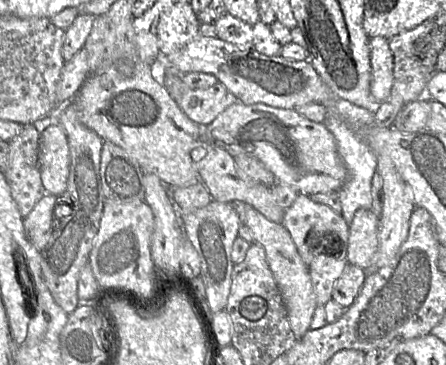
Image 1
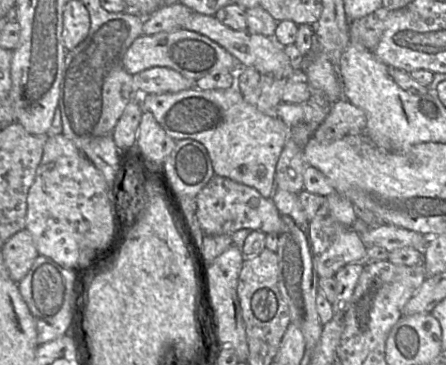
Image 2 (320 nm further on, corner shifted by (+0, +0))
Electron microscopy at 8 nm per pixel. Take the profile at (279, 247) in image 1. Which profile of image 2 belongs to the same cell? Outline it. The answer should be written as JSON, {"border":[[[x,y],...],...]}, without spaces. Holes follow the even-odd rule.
{"border":[[[237,76],[234,77],[233,85],[225,90],[202,90],[195,86],[178,93],[145,94],[138,99],[143,111],[151,112],[172,139],[192,139],[201,143],[208,151],[216,175],[252,187],[265,198],[272,198],[276,188],[276,165],[290,129],[280,117],[268,116],[246,102],[238,87]]]}

